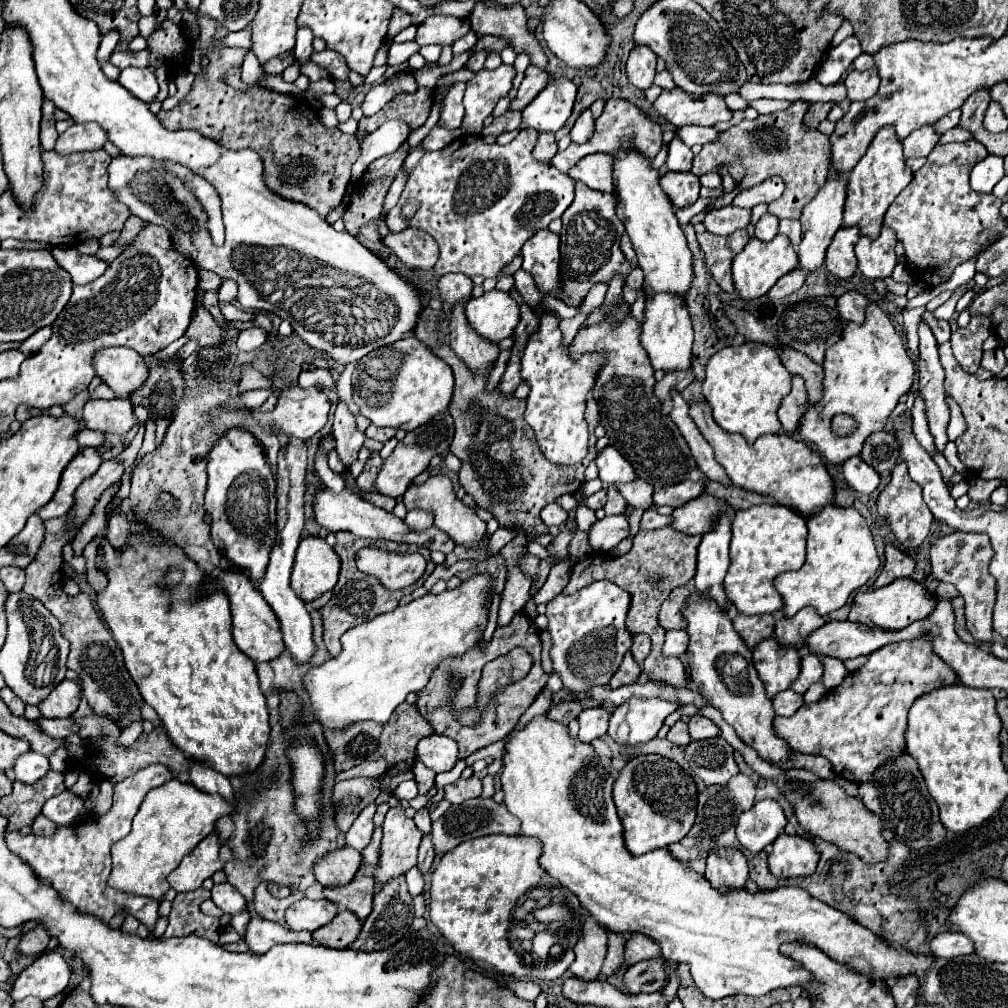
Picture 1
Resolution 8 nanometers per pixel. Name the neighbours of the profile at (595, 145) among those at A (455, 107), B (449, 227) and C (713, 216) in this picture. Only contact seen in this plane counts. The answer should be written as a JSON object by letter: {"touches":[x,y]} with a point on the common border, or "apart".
{"A":"apart","B":{"touches":[558,169]},"C":"apart"}

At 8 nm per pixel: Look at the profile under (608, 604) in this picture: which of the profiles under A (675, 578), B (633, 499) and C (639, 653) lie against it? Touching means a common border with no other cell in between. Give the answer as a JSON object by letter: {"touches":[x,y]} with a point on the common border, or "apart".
{"A":{"touches":[617,586]},"B":"apart","C":{"touches":[632,642]}}

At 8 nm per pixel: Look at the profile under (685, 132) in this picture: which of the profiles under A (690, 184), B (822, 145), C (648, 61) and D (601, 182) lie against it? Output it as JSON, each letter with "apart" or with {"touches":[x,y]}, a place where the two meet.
{"A":"apart","B":{"touches":[712,140]},"C":"apart","D":"apart"}

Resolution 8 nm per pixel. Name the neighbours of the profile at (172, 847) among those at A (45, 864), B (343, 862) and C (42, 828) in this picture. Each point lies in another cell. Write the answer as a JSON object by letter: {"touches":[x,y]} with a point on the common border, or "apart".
{"A":{"touches":[123,838]},"B":"apart","C":"apart"}

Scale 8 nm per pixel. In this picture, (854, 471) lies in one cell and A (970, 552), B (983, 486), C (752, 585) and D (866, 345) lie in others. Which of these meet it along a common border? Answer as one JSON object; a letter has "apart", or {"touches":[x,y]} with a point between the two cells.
{"A":"apart","B":"apart","C":"apart","D":{"touches":[848,458]}}

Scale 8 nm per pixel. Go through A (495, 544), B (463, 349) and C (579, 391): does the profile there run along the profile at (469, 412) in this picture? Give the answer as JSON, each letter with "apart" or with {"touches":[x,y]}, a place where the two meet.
{"A":{"touches":[508,529]},"B":{"touches":[455,352]},"C":{"touches":[538,444]}}

